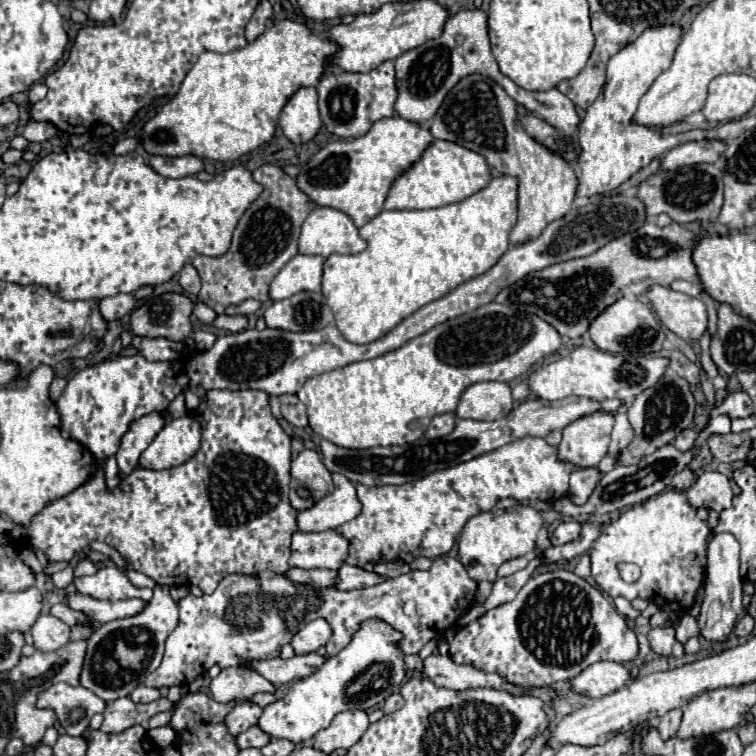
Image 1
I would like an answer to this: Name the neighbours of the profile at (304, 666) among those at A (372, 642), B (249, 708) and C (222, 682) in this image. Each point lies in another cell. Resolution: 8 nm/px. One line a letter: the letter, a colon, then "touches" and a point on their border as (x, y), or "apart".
A: touches (307, 675)
B: apart
C: touches (263, 676)

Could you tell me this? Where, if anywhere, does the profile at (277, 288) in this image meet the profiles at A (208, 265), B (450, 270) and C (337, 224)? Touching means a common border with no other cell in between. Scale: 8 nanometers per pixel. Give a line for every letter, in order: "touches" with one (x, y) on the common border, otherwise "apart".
A: touches (276, 275)
B: touches (322, 274)
C: touches (312, 254)

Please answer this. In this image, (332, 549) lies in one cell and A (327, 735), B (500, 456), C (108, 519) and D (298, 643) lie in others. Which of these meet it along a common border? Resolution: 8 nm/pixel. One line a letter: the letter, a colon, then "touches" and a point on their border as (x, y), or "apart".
A: apart
B: touches (347, 541)
C: touches (290, 549)
D: apart

